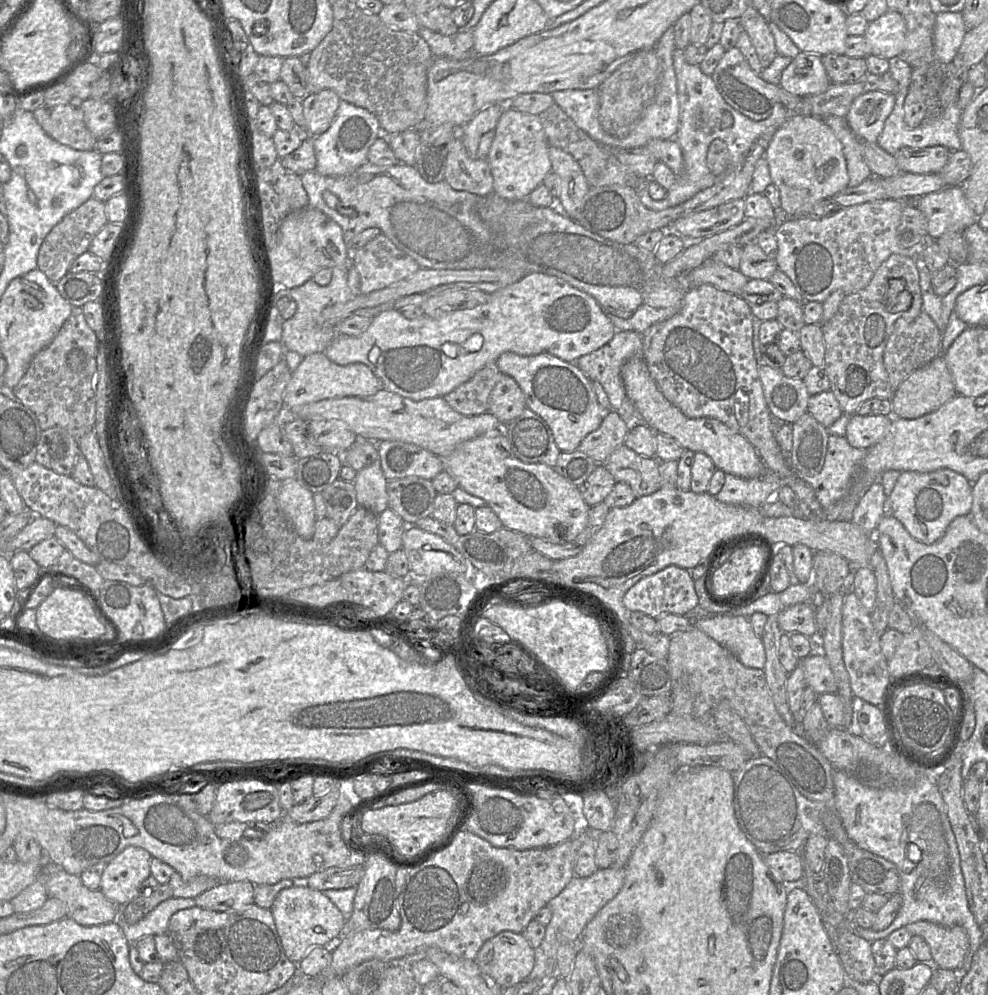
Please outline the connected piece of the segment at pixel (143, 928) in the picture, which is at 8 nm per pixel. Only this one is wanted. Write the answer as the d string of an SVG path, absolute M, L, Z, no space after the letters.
M171 897L158 904L143 919L134 925L128 925L120 918L119 908L118 917L114 922L118 923L122 928L130 947L130 944L134 944L142 937L167 933L171 916L179 910L194 906L196 906L194 898Z

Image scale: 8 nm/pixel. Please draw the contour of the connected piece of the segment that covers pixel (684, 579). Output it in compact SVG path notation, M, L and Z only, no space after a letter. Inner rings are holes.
M671 565L641 578L625 593L623 605L630 612L639 611L652 618L666 614L686 615L698 606L698 596L688 570Z

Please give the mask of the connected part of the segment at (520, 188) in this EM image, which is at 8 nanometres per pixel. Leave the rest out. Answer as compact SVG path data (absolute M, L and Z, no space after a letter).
M505 110L496 126L495 136L486 157L493 177L493 192L507 200L527 199L551 172L549 144L538 115Z

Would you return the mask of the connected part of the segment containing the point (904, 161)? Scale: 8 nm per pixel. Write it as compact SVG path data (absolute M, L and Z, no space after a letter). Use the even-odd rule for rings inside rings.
M944 146L903 147L894 157L901 173L938 173L947 163L951 151Z

